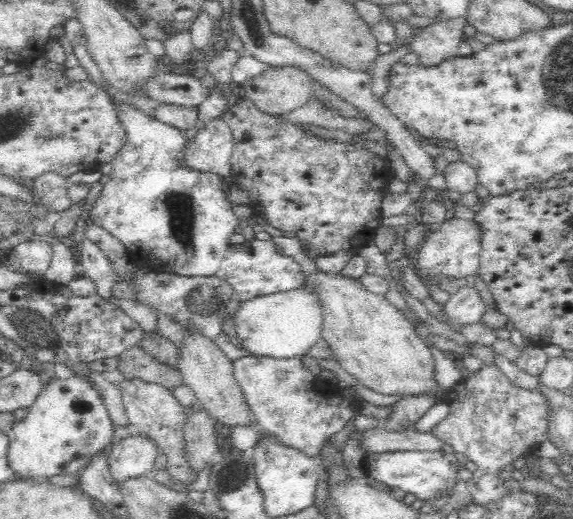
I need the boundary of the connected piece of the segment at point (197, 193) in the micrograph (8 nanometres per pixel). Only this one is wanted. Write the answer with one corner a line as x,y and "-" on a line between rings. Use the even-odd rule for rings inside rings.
119,102
118,105
120,105
119,118
125,122
125,126
127,126
128,129
127,145
117,152
117,155
114,157
112,164
113,170
109,175
110,180
103,187
100,196
94,202
92,210
89,213
89,218
93,225
97,224
104,227
104,229
107,229
114,237
121,239
121,242
127,247
130,258
141,266
156,271
187,277
219,277
229,282
229,285
232,287
232,296
226,304
227,318
231,317
231,319
234,319
235,315
238,313
239,307
245,301
253,299
254,297
293,291
293,289
299,289
304,285
305,275
302,267
293,258
279,254
273,241
245,242
242,246
235,246
231,243
231,236
235,234
238,218
237,215
233,213
233,203
229,201
228,197
225,197
222,180
217,177
217,175
211,173
191,172
191,170
187,170
187,168
183,168
179,163
176,163
176,157
182,154
180,151
185,145
185,137
181,134
181,129
163,123
155,119
152,115
145,115
134,106
123,102

